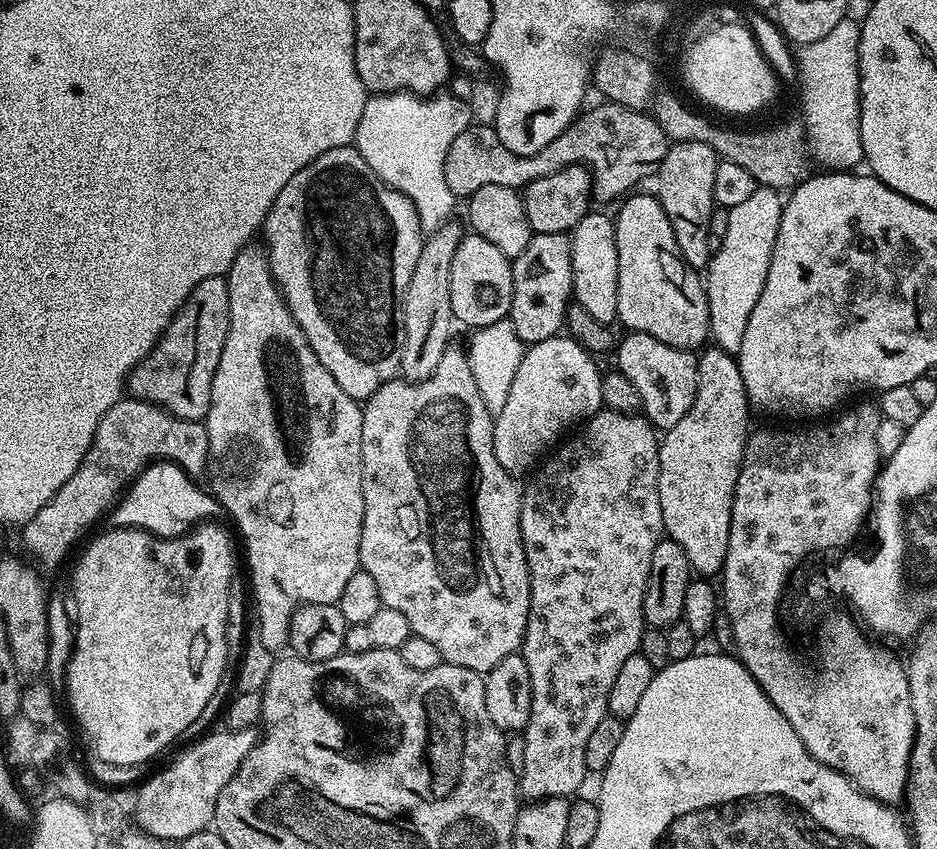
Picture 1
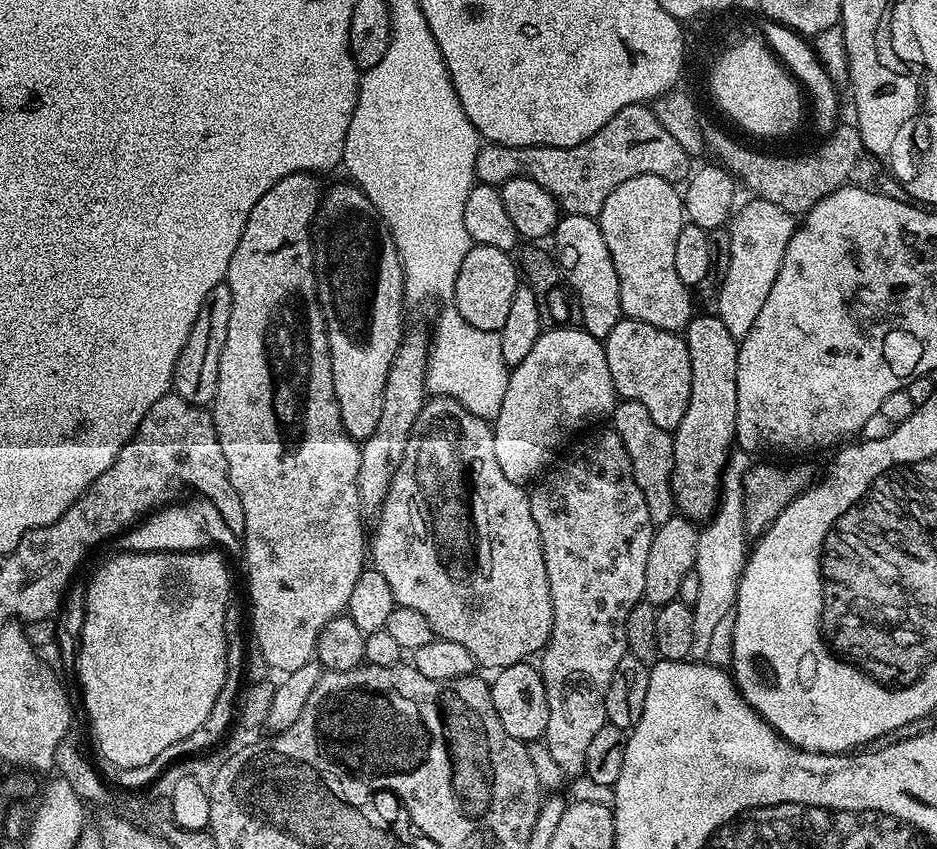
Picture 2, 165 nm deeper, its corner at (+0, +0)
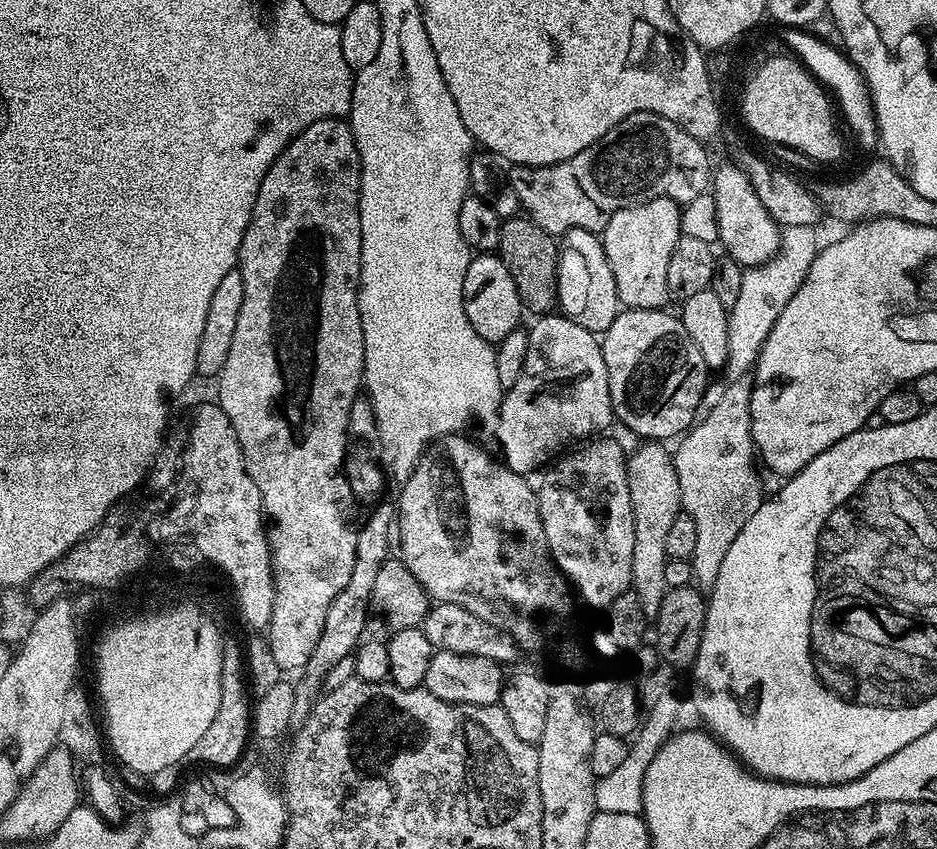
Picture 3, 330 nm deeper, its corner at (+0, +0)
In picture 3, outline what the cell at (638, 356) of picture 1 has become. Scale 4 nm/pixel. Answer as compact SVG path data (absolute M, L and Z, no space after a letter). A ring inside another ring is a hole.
M630 308L621 310L614 318L612 323L602 334L602 347L604 349L604 361L606 362L606 374L610 382L610 398L612 399L612 411L615 419L620 420L633 432L636 436L644 436L648 442L668 442L668 439L679 437L681 434L688 431L697 419L696 411L698 410L698 402L702 402L702 398L709 391L708 376L710 370L706 366L706 362L702 362L702 354L698 350L698 346L694 346L694 341L690 339L690 334L686 334L686 326L680 321L679 315L668 313L668 310L659 308Z

